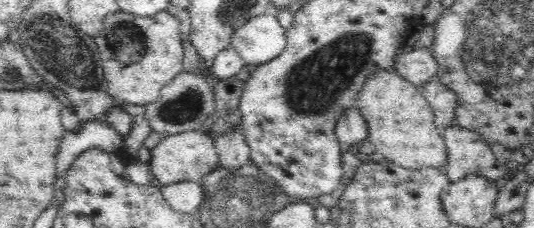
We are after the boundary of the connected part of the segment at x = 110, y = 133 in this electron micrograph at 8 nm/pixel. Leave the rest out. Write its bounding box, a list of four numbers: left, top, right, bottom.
[56,113,125,180]

